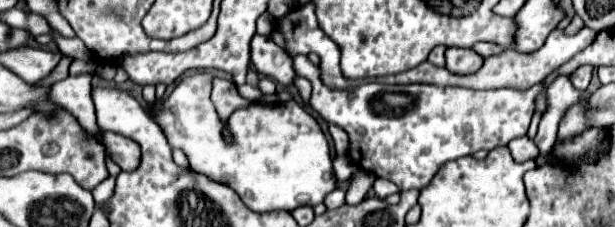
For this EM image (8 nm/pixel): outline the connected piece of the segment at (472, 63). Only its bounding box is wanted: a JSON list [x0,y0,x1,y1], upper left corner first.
[446,47,484,75]

